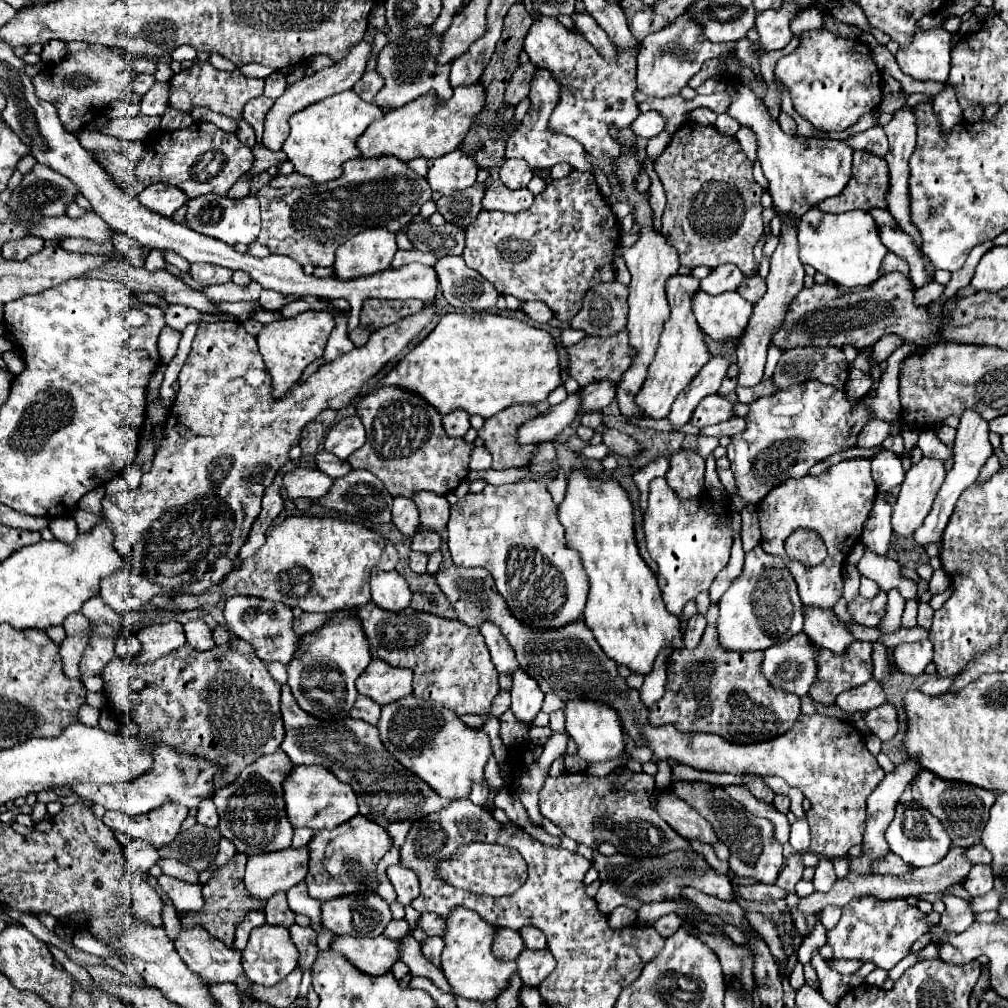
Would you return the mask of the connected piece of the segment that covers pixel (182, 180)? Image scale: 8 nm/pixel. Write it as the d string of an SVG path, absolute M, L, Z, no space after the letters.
M193 122L189 128L173 132L153 132L143 142L143 158L137 164L137 180L143 186L167 182L181 188L187 198L201 194L227 194L233 182L249 172L253 166L253 154L243 146L233 132L225 132L211 122Z

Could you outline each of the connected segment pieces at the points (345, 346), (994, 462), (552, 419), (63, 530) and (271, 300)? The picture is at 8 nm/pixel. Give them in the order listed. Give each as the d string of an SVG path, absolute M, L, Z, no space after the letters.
M337 314L335 322L337 322L335 330L331 332L331 336L327 340L327 348L323 352L325 362L331 362L331 360L339 358L341 354L347 354L347 352L351 352L355 348L353 342L349 340L349 336L347 336L347 316Z
M991 456L991 458L987 460L987 464L983 466L983 470L981 470L981 474L979 474L977 482L985 482L985 480L987 480L991 474L995 474L999 468L1001 468L1001 464L999 464L999 458L997 458L997 456Z
M569 394L565 402L551 406L547 412L525 422L517 430L517 442L519 444L551 442L577 418L577 412L579 412L579 398L577 394Z
M55 518L49 522L49 530L65 544L73 544L77 540L77 524L73 518Z
M265 290L261 294L261 298L259 298L259 304L263 308L267 308L267 310L281 310L283 308L283 302L285 302L283 294L279 294L275 290Z

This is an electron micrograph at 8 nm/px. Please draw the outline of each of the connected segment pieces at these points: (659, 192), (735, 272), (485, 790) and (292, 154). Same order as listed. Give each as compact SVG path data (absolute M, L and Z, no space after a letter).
M645 159L644 168L651 180L650 192L651 207L653 208L653 222L657 232L661 232L661 217L666 205L666 194L657 174L654 171L653 163L650 159Z
M721 264L711 270L711 274L701 280L701 290L709 294L723 294L727 290L737 290L737 286L743 282L743 274L733 264Z
M473 784L471 794L469 794L469 800L473 804L477 804L477 806L485 806L489 802L489 796L491 796L489 784Z
M353 90L333 94L289 118L291 132L283 142L283 152L293 162L295 172L313 178L315 182L329 182L341 176L343 162L359 158L359 150L355 148L357 138L371 122L379 120L381 116L383 110L379 106L361 100Z

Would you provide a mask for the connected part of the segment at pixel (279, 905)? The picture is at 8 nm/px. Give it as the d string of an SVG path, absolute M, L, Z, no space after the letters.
M285 892L273 894L273 898L269 898L269 902L265 904L265 916L267 916L267 924L273 924L273 926L289 928L295 922L295 914L287 906Z

